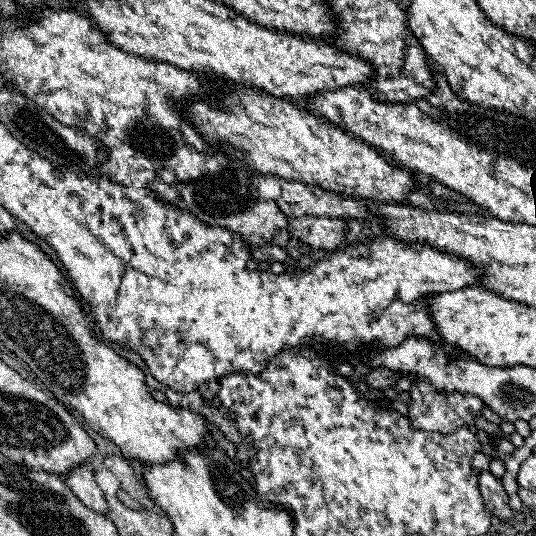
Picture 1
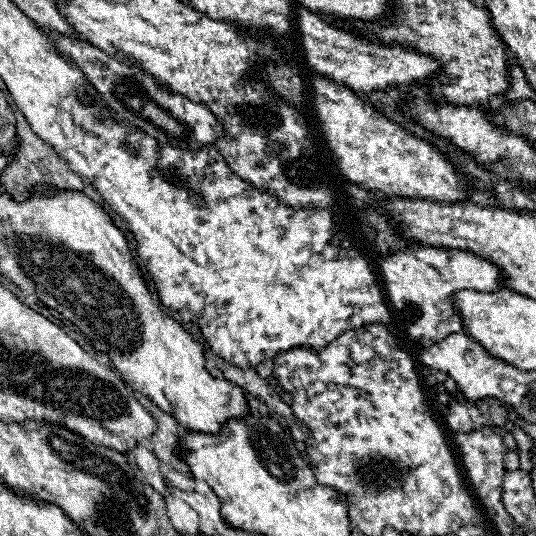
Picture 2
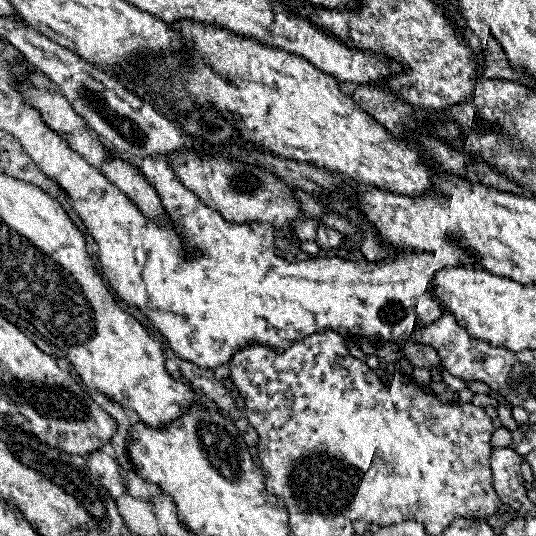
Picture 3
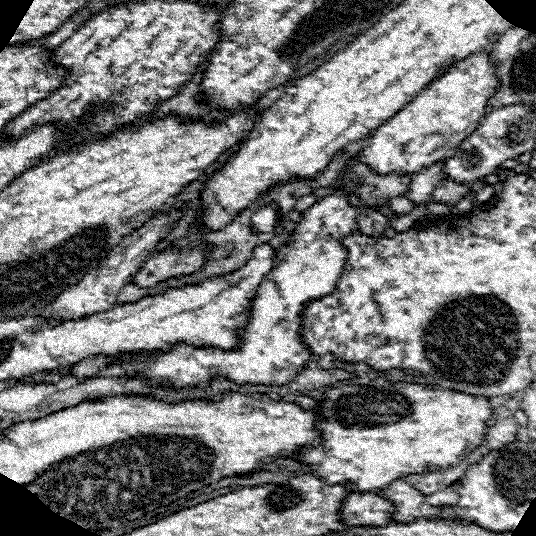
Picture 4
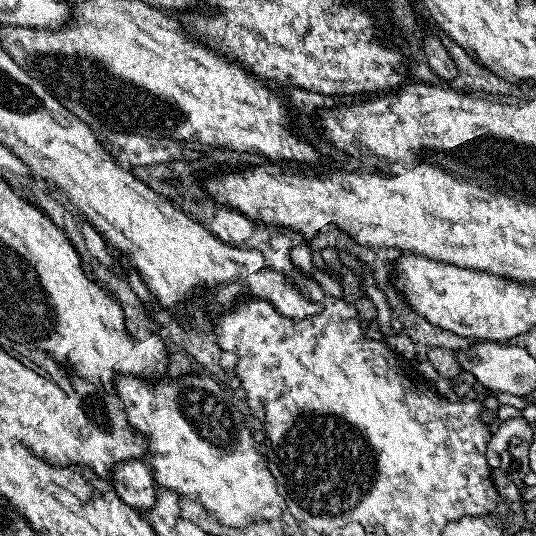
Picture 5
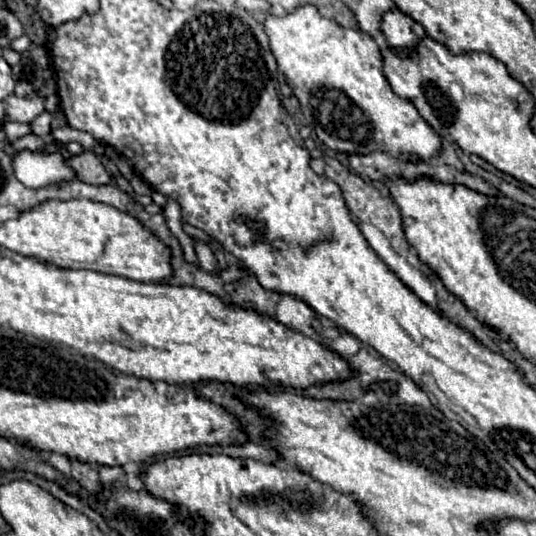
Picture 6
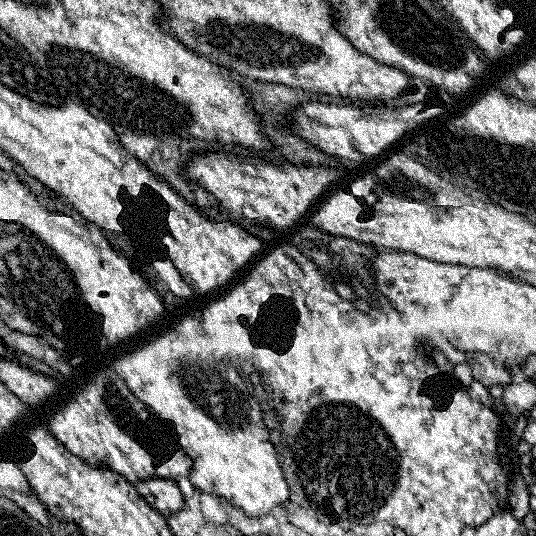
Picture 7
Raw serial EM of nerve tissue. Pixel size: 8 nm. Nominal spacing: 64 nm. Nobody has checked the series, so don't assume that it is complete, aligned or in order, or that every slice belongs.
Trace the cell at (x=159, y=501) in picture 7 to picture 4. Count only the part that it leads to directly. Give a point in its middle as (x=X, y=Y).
(x=363, y=509)

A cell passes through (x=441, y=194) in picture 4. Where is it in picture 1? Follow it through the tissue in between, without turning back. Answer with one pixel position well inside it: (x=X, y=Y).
(x=379, y=378)

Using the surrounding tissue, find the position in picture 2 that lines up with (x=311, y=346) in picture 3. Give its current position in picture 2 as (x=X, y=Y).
(x=357, y=338)

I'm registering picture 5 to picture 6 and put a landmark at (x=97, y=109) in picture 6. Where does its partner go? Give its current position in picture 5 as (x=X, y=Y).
(x=446, y=424)

